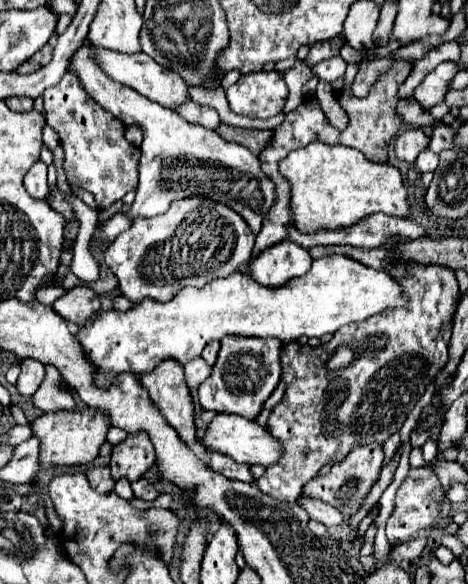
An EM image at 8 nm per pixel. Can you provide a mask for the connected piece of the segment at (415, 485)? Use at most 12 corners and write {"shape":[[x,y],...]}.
{"shape":[[411,468],[387,520],[391,544],[429,528],[445,500],[435,472]]}

